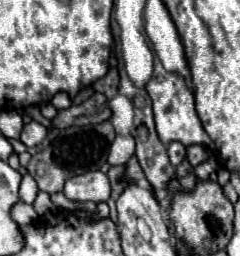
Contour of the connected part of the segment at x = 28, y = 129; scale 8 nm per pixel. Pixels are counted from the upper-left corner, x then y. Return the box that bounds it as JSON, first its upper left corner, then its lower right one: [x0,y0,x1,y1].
[20,121,46,147]

